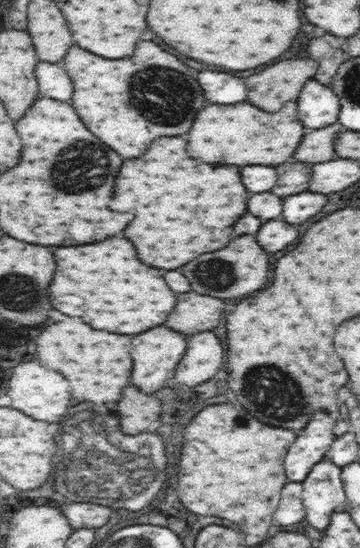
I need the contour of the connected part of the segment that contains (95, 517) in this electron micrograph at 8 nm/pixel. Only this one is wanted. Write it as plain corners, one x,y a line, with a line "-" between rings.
64,502
59,505
74,530
102,527
114,513
112,507
96,503

